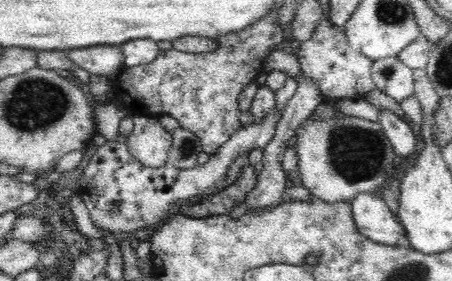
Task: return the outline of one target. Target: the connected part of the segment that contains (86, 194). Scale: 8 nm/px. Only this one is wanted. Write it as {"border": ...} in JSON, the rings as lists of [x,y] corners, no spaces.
{"border":[[[274,110],[263,120],[253,122],[239,129],[208,162],[193,168],[180,169],[171,165],[149,168],[135,159],[128,149],[128,143],[108,140],[96,147],[79,180],[78,195],[83,199],[95,227],[109,230],[112,234],[127,234],[135,230],[155,230],[169,216],[173,206],[185,205],[191,198],[198,198],[215,188],[229,172],[231,164],[244,152],[255,148],[264,149],[275,136],[283,111]]]}

